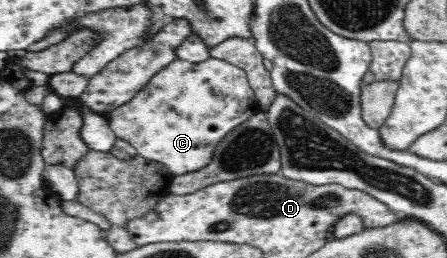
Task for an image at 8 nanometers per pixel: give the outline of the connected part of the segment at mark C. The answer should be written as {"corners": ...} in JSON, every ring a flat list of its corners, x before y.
{"corners":[[178,58,178,61,172,61,168,67,157,71,127,104,104,116,116,137,128,141,140,156,166,166,172,176,179,176,210,165,218,143,260,111,260,104,244,70,214,58,196,64]]}

